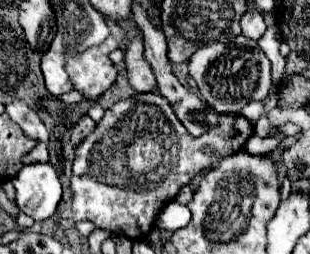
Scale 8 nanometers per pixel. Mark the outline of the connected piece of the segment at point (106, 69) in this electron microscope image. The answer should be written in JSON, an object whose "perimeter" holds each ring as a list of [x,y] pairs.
{"perimeter":[[[106,19],[110,27],[110,37],[100,45],[92,47],[86,53],[72,57],[66,65],[70,81],[76,91],[82,93],[84,101],[98,101],[106,89],[110,89],[116,81],[114,63],[108,59],[108,53],[118,49],[124,39],[124,27]]]}

